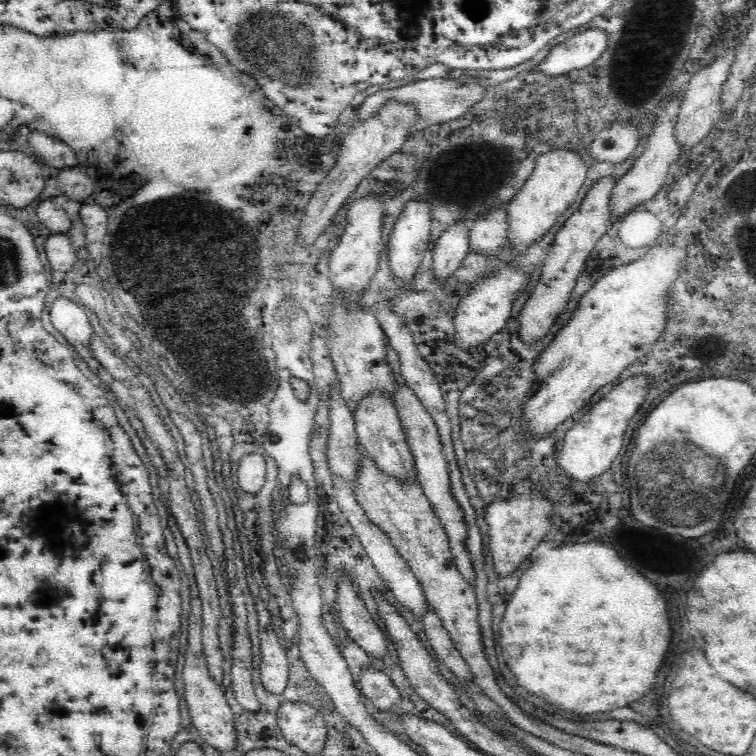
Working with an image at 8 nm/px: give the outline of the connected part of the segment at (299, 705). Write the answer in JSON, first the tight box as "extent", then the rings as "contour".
{"extent":[277,701,327,755],"contour":[[[300,701],[283,702],[277,709],[277,725],[294,750],[308,755],[322,752],[327,726],[310,704]]]}

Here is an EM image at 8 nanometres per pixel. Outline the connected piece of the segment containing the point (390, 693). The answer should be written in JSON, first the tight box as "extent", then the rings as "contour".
{"extent":[358,666,400,712],"contour":[[[362,666],[360,680],[358,682],[361,693],[380,712],[388,710],[400,704],[400,691],[394,686],[391,678],[385,673],[371,666]]]}

